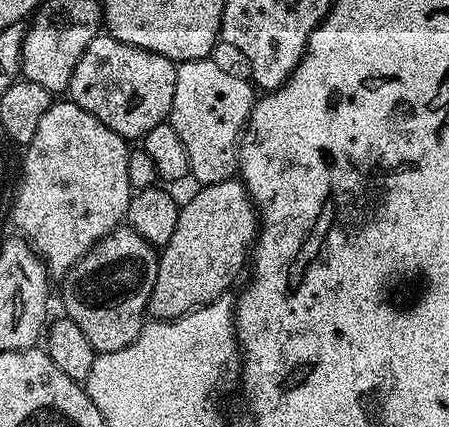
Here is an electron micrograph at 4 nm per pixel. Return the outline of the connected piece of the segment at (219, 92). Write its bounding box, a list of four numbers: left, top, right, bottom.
[168,57,256,186]

